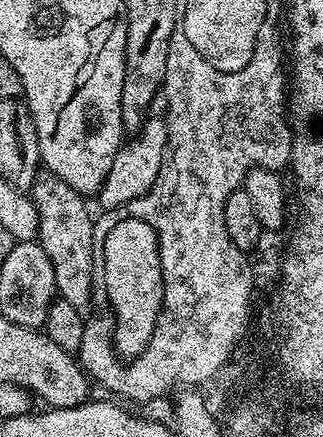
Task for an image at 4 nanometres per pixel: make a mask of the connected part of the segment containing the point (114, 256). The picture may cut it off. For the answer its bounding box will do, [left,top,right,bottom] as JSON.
[101,240,163,357]

